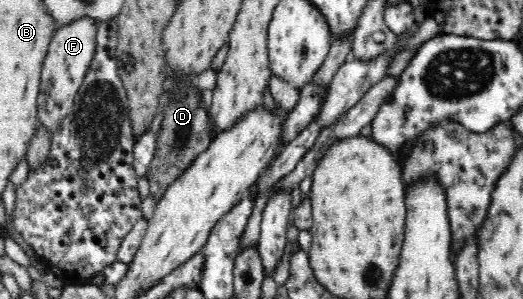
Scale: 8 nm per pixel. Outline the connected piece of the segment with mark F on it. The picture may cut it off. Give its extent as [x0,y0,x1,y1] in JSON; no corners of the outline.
[37,16,97,133]

